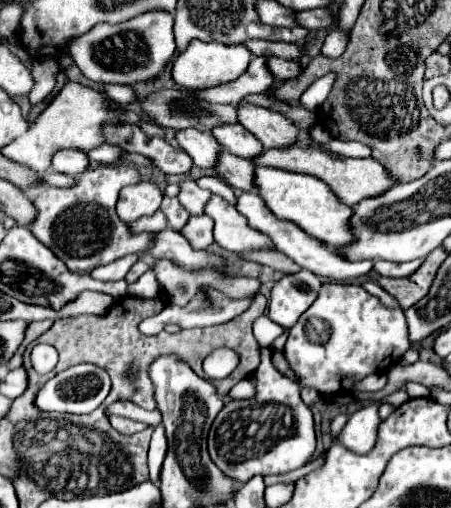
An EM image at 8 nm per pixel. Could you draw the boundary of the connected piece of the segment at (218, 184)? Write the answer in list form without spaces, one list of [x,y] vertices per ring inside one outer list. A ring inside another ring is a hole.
[[[205,175],[205,177],[201,177],[201,179],[197,179],[195,181],[199,187],[203,187],[203,189],[209,189],[211,193],[215,193],[215,195],[221,195],[225,201],[229,201],[231,205],[235,205],[235,193],[233,193],[233,189],[219,177],[219,175]]]

